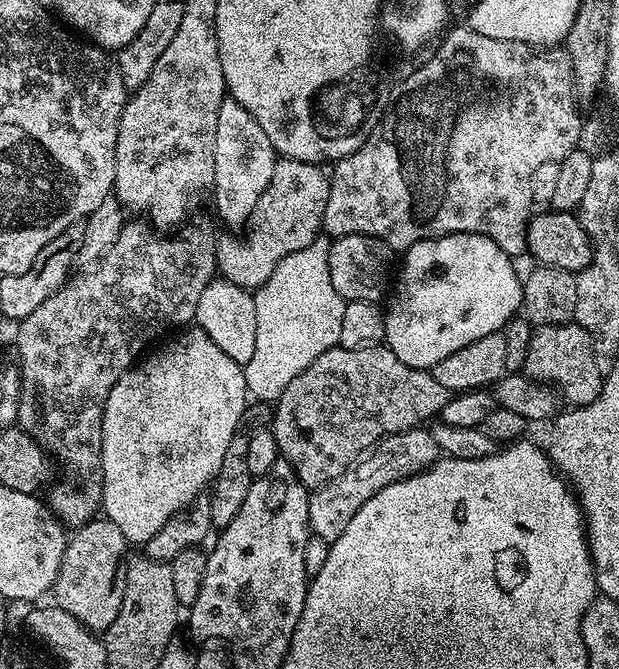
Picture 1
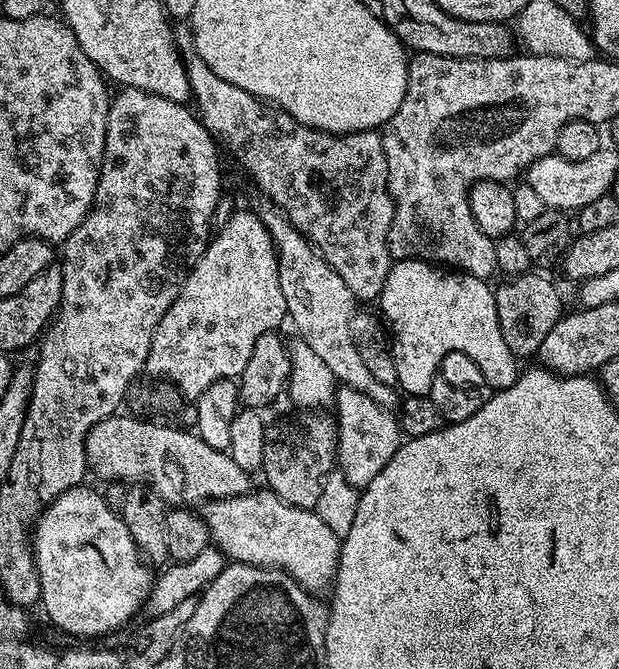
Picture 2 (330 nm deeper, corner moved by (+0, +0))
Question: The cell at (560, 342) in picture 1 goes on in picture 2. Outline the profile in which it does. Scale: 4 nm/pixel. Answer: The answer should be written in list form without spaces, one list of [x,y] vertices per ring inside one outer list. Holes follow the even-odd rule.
[[[529,270],[522,276],[514,276],[503,282],[505,284],[501,288],[495,289],[498,326],[502,326],[502,338],[517,358],[535,357],[538,346],[542,346],[546,334],[554,330],[561,318],[560,292],[546,277],[539,276],[536,270]]]

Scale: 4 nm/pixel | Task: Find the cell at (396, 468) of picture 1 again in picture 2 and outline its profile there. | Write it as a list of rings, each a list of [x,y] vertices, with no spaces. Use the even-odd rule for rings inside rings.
[[[337,387],[334,393],[335,404],[337,408],[337,412],[334,412],[334,419],[337,427],[336,462],[338,471],[350,482],[350,486],[362,490],[367,484],[374,482],[374,478],[378,478],[378,474],[382,474],[382,466],[386,466],[386,462],[390,462],[390,458],[394,458],[394,454],[399,450],[402,443],[400,421],[389,409],[378,406],[378,402],[374,402],[374,398],[366,398],[366,394],[353,388]]]

